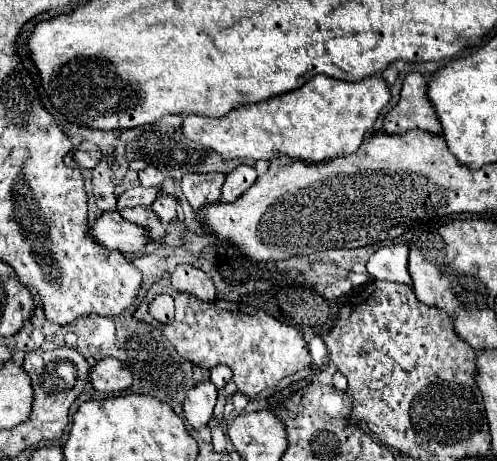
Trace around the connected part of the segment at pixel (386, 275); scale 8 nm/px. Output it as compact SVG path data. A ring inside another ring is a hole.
M384 246L376 250L368 260L368 272L376 280L392 280L400 284L410 284L408 274L408 246Z

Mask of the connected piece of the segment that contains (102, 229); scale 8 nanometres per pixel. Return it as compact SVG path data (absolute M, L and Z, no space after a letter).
M116 210L112 212L100 212L94 222L88 224L88 236L110 250L120 250L122 254L138 252L144 248L146 242L146 230L126 222Z

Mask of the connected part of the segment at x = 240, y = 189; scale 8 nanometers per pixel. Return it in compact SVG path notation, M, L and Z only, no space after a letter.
M248 164L236 166L230 174L226 174L226 182L222 186L222 200L234 202L256 182L256 178L258 178L258 172L252 166Z

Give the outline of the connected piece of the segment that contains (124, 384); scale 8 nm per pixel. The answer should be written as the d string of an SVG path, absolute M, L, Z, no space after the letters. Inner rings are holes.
M104 358L92 368L90 382L98 392L120 394L132 386L132 372L120 360Z

